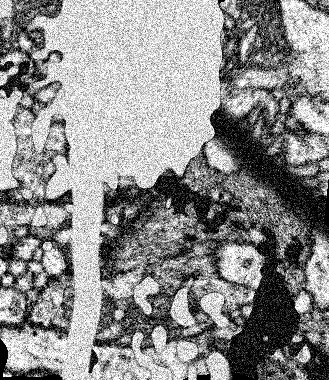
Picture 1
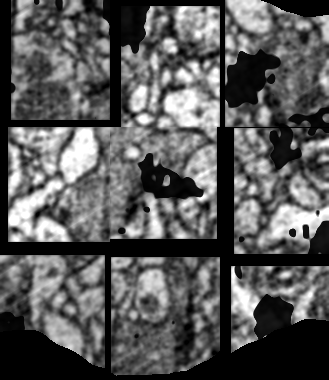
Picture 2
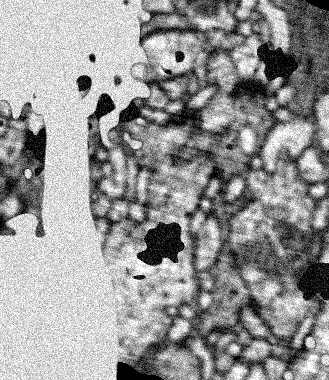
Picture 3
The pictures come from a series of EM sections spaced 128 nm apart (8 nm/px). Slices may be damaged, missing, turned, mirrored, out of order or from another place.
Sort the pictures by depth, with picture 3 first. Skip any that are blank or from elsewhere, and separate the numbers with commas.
3, 1, 2

